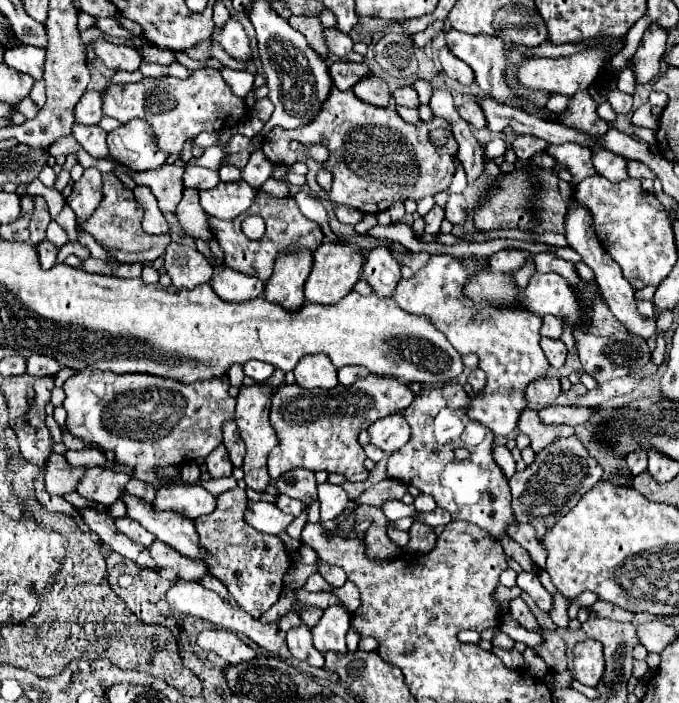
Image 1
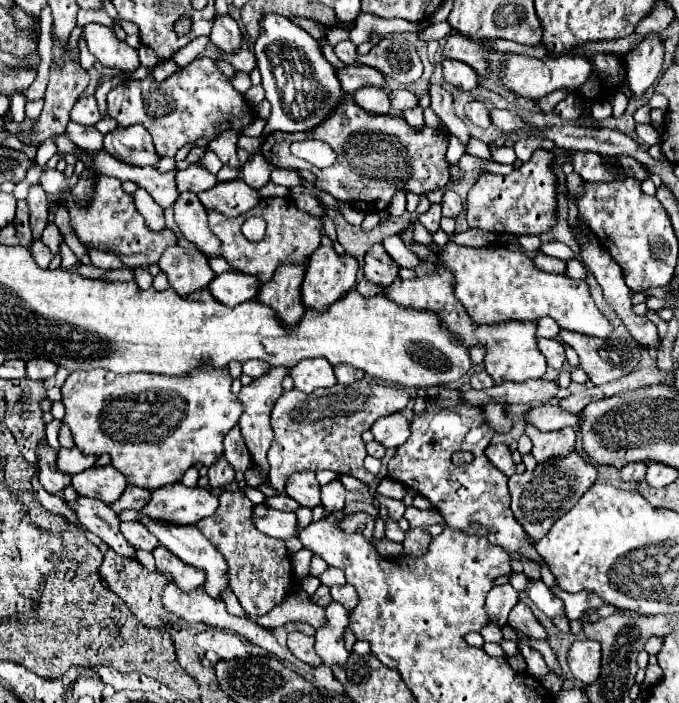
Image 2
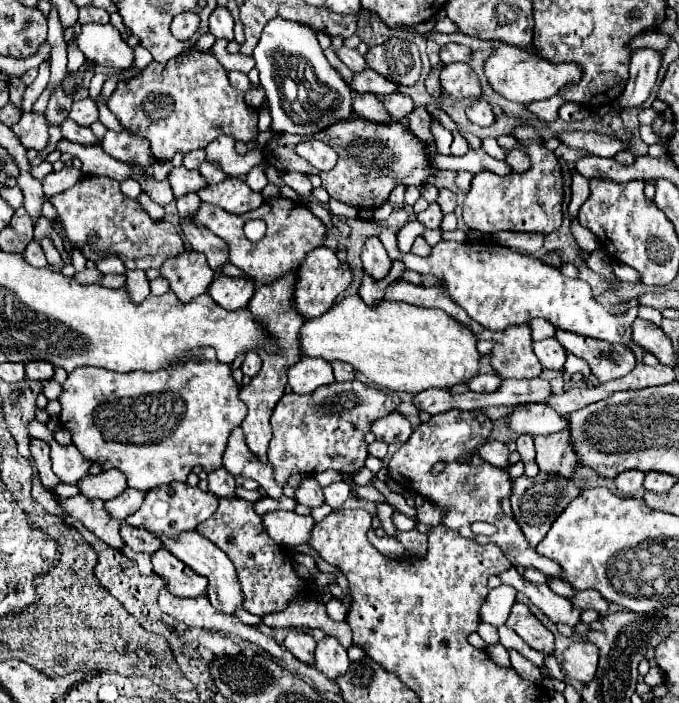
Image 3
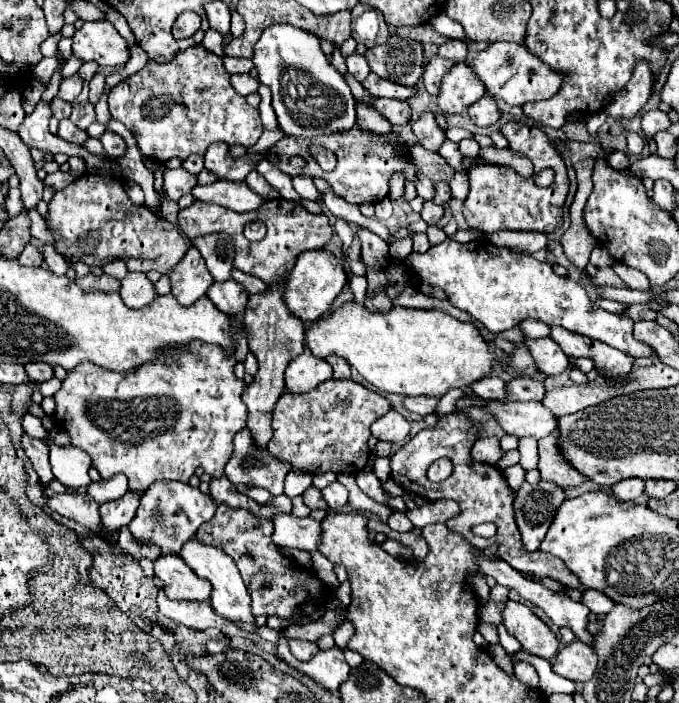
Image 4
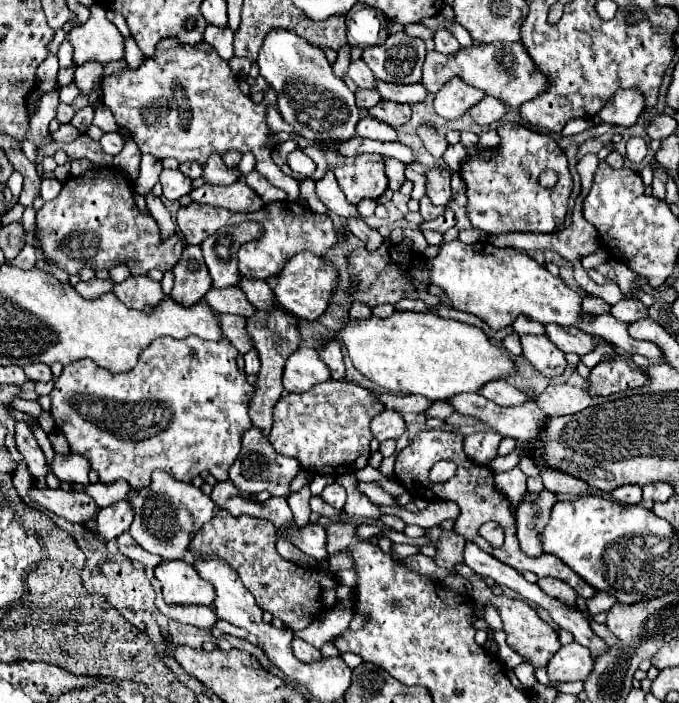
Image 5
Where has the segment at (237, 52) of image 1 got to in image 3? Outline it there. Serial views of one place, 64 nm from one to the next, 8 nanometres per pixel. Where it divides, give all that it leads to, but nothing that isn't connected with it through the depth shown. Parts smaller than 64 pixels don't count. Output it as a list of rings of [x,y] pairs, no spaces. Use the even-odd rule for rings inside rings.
[[[218,6],[218,8],[212,12],[212,16],[210,16],[210,32],[212,32],[216,38],[228,38],[228,40],[232,40],[232,38],[234,38],[232,26],[234,26],[234,18],[230,16],[228,8]]]

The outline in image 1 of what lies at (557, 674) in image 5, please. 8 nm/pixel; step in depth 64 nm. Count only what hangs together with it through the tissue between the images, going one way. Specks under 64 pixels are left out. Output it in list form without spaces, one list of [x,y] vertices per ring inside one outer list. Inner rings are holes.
[[[584,640],[574,646],[574,678],[586,686],[596,686],[604,672],[602,644],[596,640]]]

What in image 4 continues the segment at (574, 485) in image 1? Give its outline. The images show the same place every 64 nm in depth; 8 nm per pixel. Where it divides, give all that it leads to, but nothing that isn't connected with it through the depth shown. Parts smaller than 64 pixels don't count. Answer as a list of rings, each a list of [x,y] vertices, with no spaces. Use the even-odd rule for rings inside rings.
[[[528,482],[520,486],[514,498],[516,524],[522,536],[522,544],[528,552],[540,550],[540,542],[554,518],[556,508],[564,500],[564,488],[550,482],[540,482],[530,486]]]

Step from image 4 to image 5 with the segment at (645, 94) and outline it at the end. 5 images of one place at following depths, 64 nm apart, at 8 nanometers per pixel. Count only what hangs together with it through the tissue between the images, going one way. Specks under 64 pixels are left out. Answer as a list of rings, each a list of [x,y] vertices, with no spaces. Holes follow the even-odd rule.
[[[622,90],[608,100],[608,104],[596,114],[600,124],[612,124],[620,128],[630,128],[636,124],[640,112],[644,110],[644,98],[638,90]]]

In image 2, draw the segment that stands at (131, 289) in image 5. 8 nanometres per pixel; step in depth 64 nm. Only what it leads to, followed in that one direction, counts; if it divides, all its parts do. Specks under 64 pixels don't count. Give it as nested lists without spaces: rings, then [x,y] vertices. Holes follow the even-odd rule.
[[[134,268],[134,282],[140,290],[148,290],[152,284],[152,276],[146,268]]]

